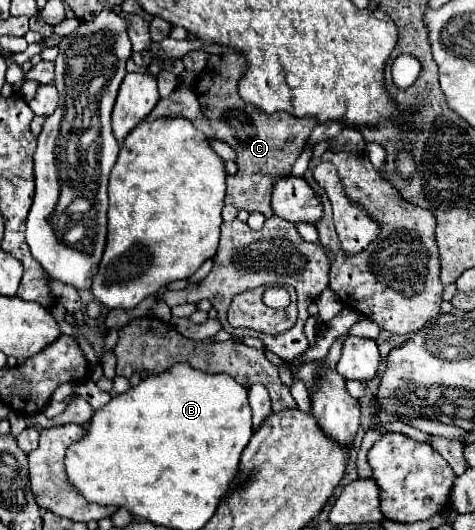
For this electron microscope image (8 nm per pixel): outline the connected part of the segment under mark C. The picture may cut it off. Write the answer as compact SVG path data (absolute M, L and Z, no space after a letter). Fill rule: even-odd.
M224 51L220 55L212 55L206 69L202 71L202 75L198 77L196 85L194 85L194 93L198 95L198 101L202 105L202 113L210 119L210 125L212 129L216 131L216 137L220 141L226 141L230 147L236 149L238 157L236 157L236 163L240 167L238 175L236 177L228 177L226 179L226 203L230 205L236 205L238 209L248 209L248 211L260 211L264 213L264 217L272 217L274 211L272 211L272 205L270 205L270 199L272 199L272 185L278 177L284 177L290 173L294 161L298 159L300 151L304 149L304 143L308 143L308 135L312 133L312 127L316 127L316 119L312 117L292 117L284 111L280 113L264 113L260 109L256 109L254 105L250 103L244 103L238 95L238 83L240 83L240 77L244 73L244 67L248 67L244 63L244 57L242 55L236 55L234 51Z

